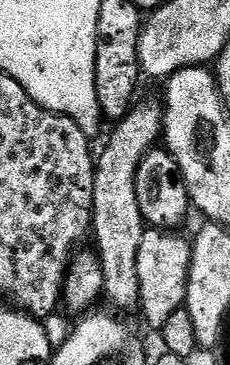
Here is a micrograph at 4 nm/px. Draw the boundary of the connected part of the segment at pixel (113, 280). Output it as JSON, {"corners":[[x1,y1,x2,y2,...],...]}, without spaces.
{"corners":[[146,100,143,104,135,103,130,113,123,120,113,125,114,133,106,140,106,146,99,151,95,161,93,178,93,210,91,212,92,238,96,240,96,254,101,262,103,297,114,306,134,306,137,303,139,284,136,274,136,254,140,240,146,231,146,223,142,217,139,199,136,198,136,170,146,153,159,143,162,136,162,114,164,108,161,103]]}

